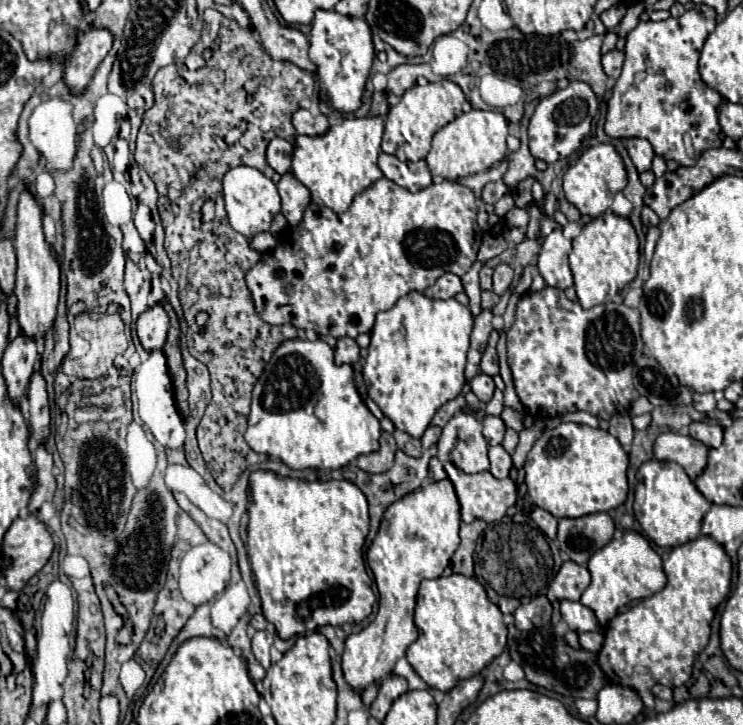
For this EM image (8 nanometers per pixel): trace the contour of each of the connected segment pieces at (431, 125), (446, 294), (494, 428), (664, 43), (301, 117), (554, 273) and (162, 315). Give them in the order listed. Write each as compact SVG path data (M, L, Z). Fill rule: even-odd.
M440 80L426 86L414 86L404 92L400 102L390 108L386 122L384 122L384 136L382 136L382 150L386 154L394 154L400 160L422 160L430 150L432 136L452 122L458 114L462 114L462 104L466 102L464 92L458 84L450 80Z
M444 274L440 276L434 286L426 288L422 294L428 296L428 298L440 298L440 300L448 300L448 298L454 298L458 292L462 292L462 284L460 284L460 278L456 274Z
M484 416L482 420L482 426L484 426L484 438L490 446L496 446L504 440L504 422L500 416Z
M698 4L698 8L688 10L680 18L670 16L662 22L640 22L628 32L622 74L608 100L604 132L610 138L646 138L658 156L674 160L680 166L694 166L704 150L722 146L718 108L724 98L708 88L698 74L700 50L714 26L716 10ZM686 134L692 138L692 154L684 144Z
M298 110L292 116L292 124L296 132L302 136L320 136L320 134L326 134L330 128L330 122L324 114L314 116L310 110Z
M556 228L550 236L546 236L538 256L538 268L548 286L560 288L560 290L566 290L572 286L572 272L568 268L570 250L572 250L572 244L570 240L564 238L560 228Z
M160 304L142 312L136 320L136 334L138 334L138 340L140 340L142 348L148 350L148 352L156 350L156 348L162 348L164 342L166 342L168 326L170 326L168 314Z

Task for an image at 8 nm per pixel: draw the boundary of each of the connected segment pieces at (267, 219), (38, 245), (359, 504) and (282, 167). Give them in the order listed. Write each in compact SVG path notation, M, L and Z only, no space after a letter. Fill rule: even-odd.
M238 166L226 172L224 176L224 200L230 226L246 238L252 238L260 232L268 232L274 216L280 212L280 196L276 184L266 178L260 170L250 166Z
M28 188L20 192L18 200L18 220L16 220L16 236L14 236L14 250L18 256L18 270L16 270L16 288L14 294L18 298L18 320L24 332L32 332L32 336L40 336L38 326L44 326L44 332L50 330L56 318L56 304L60 292L60 264L46 242L42 230L42 206L32 196Z
M268 470L250 474L250 504L248 504L248 546L250 564L262 600L262 612L268 622L276 626L282 640L310 634L322 624L360 622L370 616L376 596L372 592L372 578L366 572L362 548L368 536L368 502L356 484L348 480L306 482L296 478L282 478Z
M274 138L266 148L266 162L278 174L286 174L290 170L292 156L294 156L294 142L284 140L284 138Z

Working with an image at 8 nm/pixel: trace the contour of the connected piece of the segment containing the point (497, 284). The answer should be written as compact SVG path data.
M498 264L494 268L494 278L492 278L494 280L494 286L492 286L492 292L496 292L498 296L502 296L510 288L512 278L514 278L512 268L508 264Z

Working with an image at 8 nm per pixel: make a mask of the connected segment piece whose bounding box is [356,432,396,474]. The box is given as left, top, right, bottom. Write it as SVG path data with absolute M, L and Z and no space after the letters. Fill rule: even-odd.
M382 432L380 434L380 450L378 452L372 452L372 454L358 456L356 458L356 464L364 472L380 474L380 472L386 472L388 468L392 468L392 464L394 464L394 452L396 452L394 436L388 434L388 432Z

